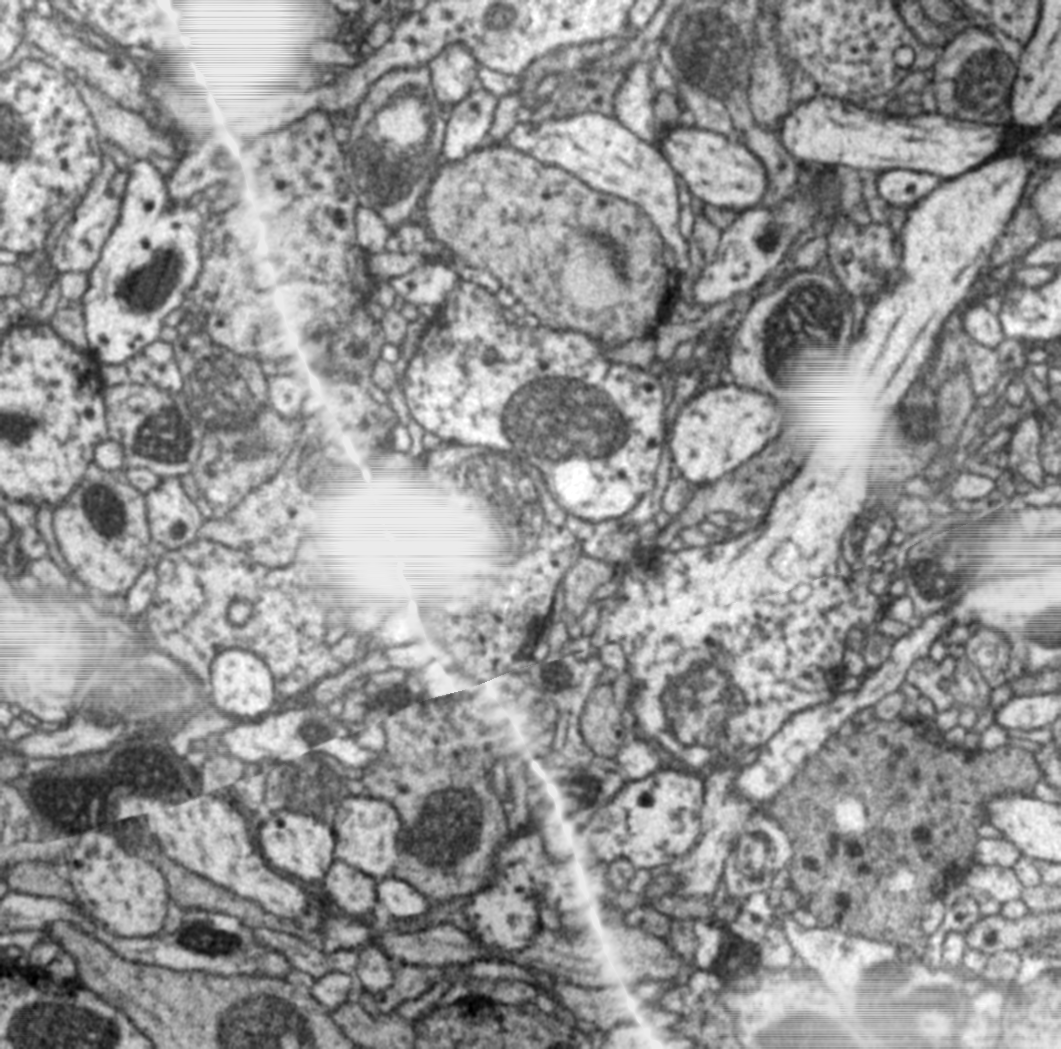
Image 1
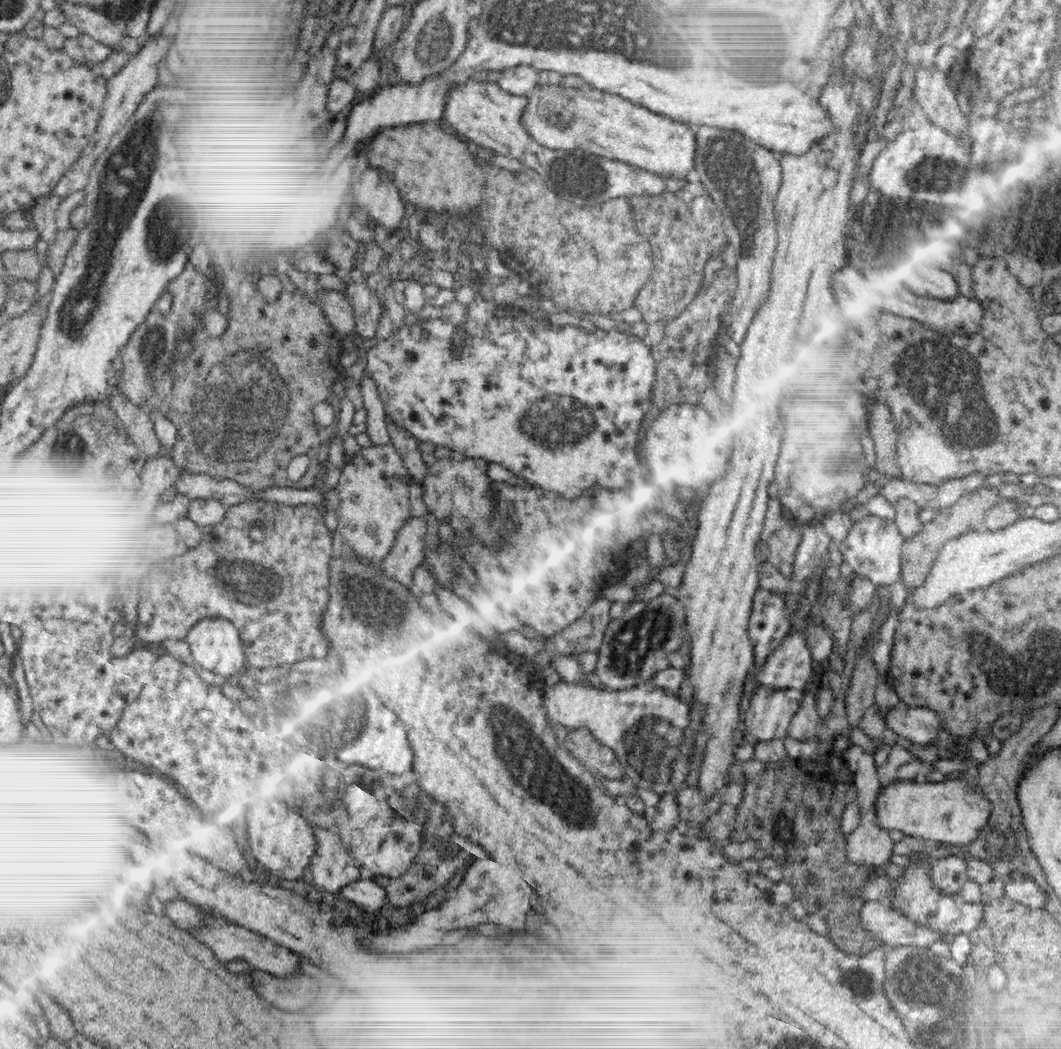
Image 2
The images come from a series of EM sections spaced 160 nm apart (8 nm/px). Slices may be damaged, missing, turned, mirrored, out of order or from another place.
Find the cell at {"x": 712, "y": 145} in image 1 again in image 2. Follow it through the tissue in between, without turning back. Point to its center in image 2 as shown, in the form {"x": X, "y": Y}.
{"x": 563, "y": 118}

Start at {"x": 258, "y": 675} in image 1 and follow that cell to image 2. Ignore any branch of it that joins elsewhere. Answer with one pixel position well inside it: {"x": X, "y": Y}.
{"x": 216, "y": 644}

